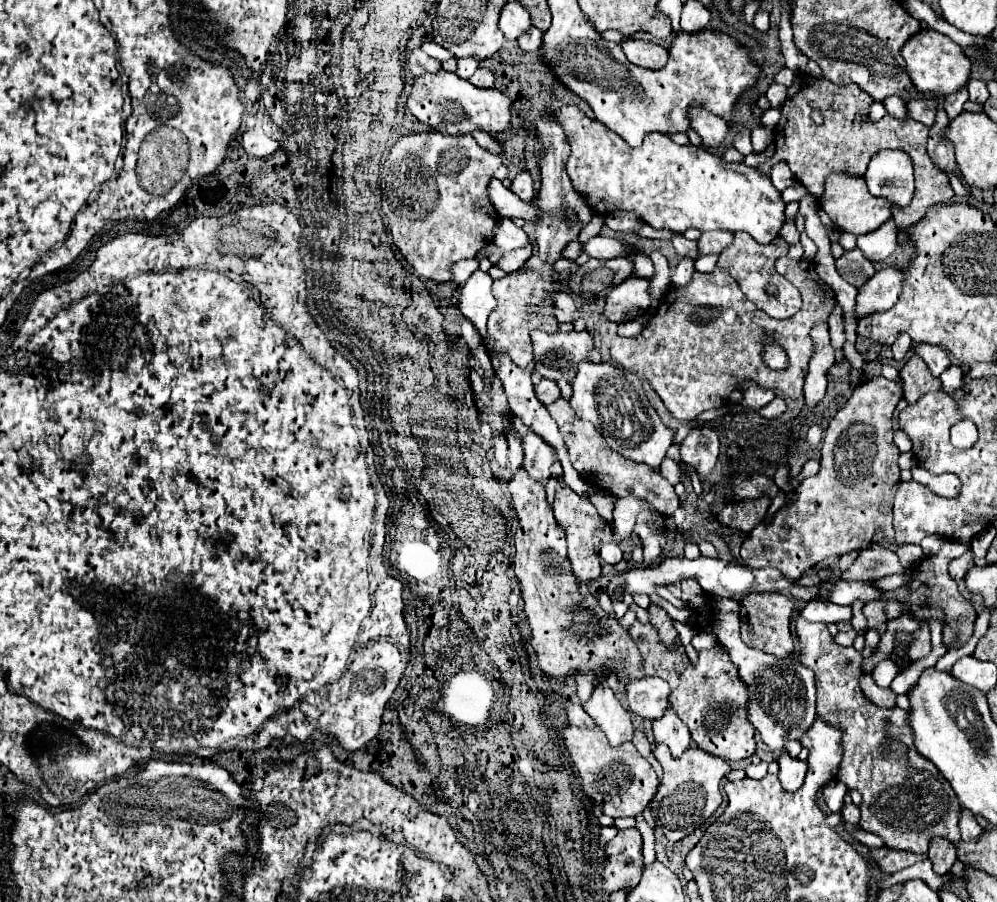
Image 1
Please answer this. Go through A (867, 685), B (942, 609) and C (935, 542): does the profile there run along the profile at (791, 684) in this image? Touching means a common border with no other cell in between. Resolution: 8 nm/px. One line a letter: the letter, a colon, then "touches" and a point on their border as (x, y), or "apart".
A: apart
B: apart
C: apart

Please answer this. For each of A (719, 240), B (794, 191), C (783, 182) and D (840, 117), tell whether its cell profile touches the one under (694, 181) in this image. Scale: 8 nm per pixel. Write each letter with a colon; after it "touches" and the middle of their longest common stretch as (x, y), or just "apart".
A: touches (718, 229)
B: touches (782, 198)
C: touches (774, 184)
D: touches (762, 171)

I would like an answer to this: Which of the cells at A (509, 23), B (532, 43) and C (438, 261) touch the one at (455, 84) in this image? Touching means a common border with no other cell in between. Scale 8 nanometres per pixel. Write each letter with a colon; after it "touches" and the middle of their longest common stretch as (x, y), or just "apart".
A: apart
B: apart
C: touches (450, 135)

